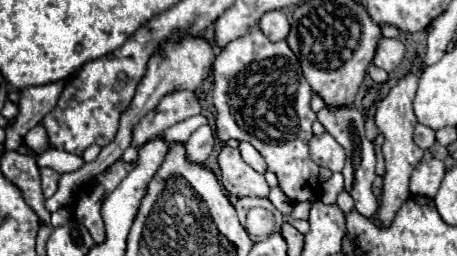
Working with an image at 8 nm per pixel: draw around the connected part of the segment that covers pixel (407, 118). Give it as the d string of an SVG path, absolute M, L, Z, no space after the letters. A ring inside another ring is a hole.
M420 61L414 63L414 67L410 69L410 73L398 81L398 85L386 95L386 99L382 99L382 103L376 109L374 121L376 127L384 133L384 145L382 145L382 155L386 161L386 173L384 173L384 181L382 181L382 203L378 207L378 221L382 223L382 227L390 227L396 211L400 209L400 205L410 197L408 191L408 179L412 175L412 171L416 169L416 165L420 163L424 151L412 141L412 133L414 133L414 125L416 125L416 115L412 109L412 101L416 95L416 87L418 87L418 75L420 75Z

